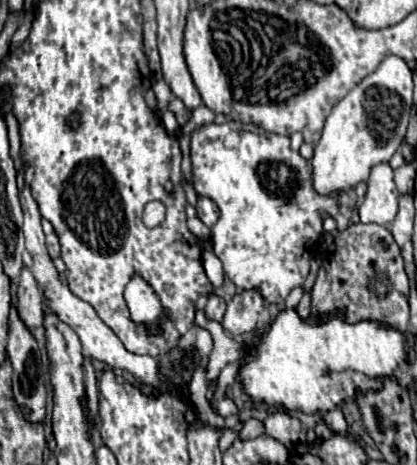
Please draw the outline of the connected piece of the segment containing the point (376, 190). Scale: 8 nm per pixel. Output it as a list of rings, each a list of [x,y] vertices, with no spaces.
[[[388,163],[376,165],[368,179],[368,193],[358,213],[362,223],[390,225],[398,213],[398,189],[392,179],[392,167]]]

